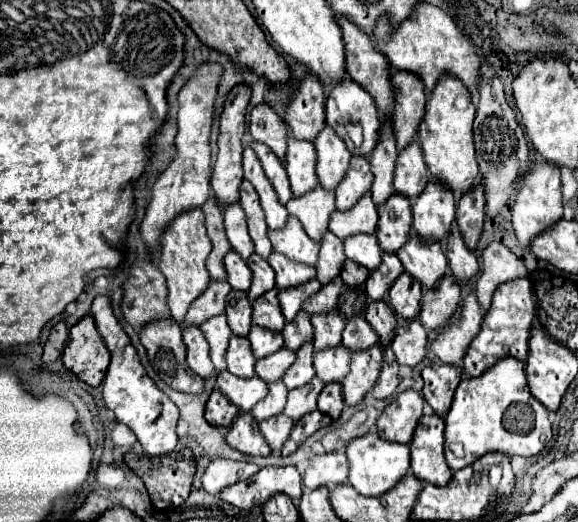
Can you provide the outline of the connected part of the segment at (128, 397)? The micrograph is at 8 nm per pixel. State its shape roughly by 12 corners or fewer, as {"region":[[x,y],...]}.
{"region":[[93,301],[111,363],[103,401],[147,455],[171,453],[179,409],[147,377],[113,315]]}

